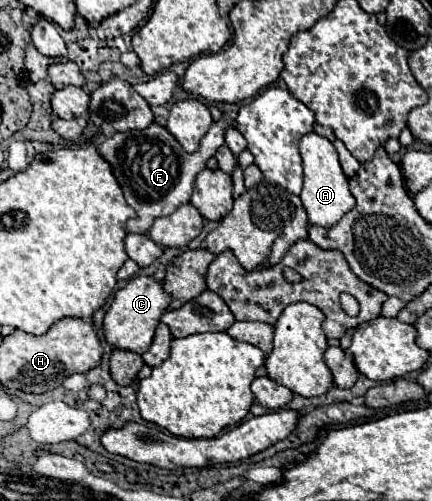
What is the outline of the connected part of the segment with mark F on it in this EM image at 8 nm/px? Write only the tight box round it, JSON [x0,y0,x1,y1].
[98,118,234,234]

